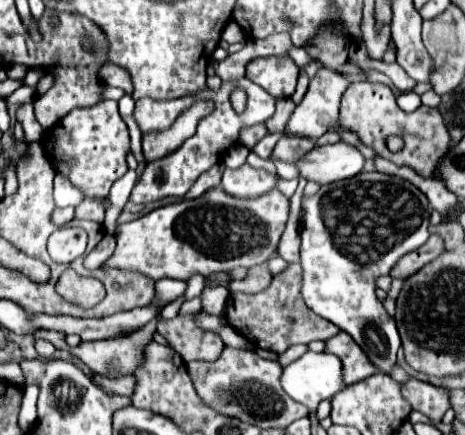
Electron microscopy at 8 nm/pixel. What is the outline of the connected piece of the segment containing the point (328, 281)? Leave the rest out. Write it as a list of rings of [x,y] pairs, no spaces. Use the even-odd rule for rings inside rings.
[[[361,172],[351,180],[341,180],[329,184],[327,188],[321,186],[317,196],[303,200],[303,300],[315,314],[327,318],[343,332],[347,332],[361,346],[373,366],[383,374],[391,374],[395,366],[395,354],[401,346],[401,338],[395,328],[395,320],[385,312],[381,300],[375,296],[375,278],[389,274],[401,256],[419,248],[429,238],[429,214],[429,202],[419,188],[415,188],[407,180],[379,172]]]

